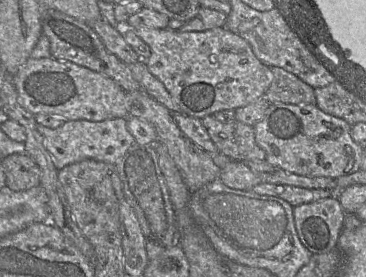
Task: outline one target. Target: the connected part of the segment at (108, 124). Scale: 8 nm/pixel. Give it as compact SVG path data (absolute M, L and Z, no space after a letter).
M117 117L101 121L85 119L66 120L57 128L49 128L37 123L47 151L52 155L55 167L60 170L66 165L84 159L94 159L109 164L116 162L132 147L135 139L128 130L127 118Z

